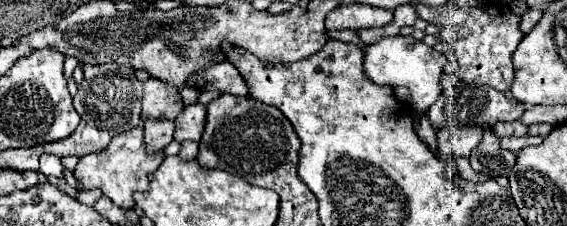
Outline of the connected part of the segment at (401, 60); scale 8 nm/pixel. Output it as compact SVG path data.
M384 36L374 44L364 48L364 76L374 84L406 86L412 92L412 104L416 110L428 110L440 96L440 78L444 76L446 58L434 48L426 46L422 40L412 36Z

